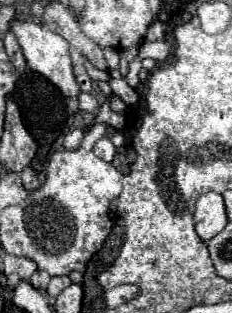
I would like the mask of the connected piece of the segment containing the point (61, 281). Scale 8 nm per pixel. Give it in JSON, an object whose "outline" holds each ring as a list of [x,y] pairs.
{"outline":[[[54,276],[54,278],[50,280],[46,292],[48,292],[50,296],[58,296],[58,294],[60,294],[66,286],[70,286],[70,284],[72,284],[72,280],[70,280],[68,276]]]}

